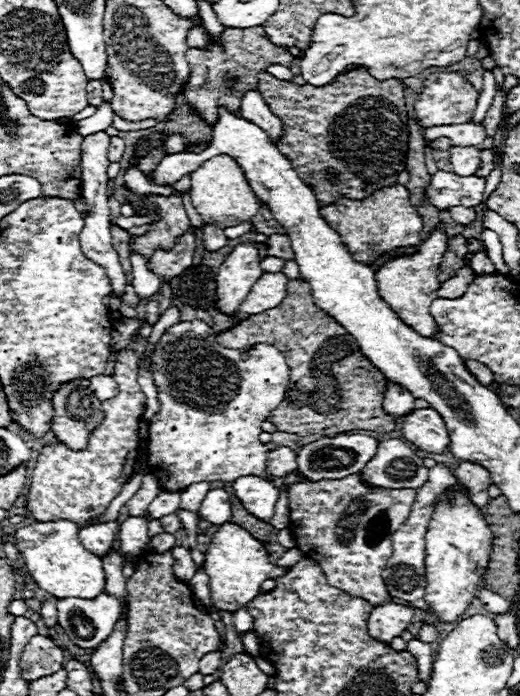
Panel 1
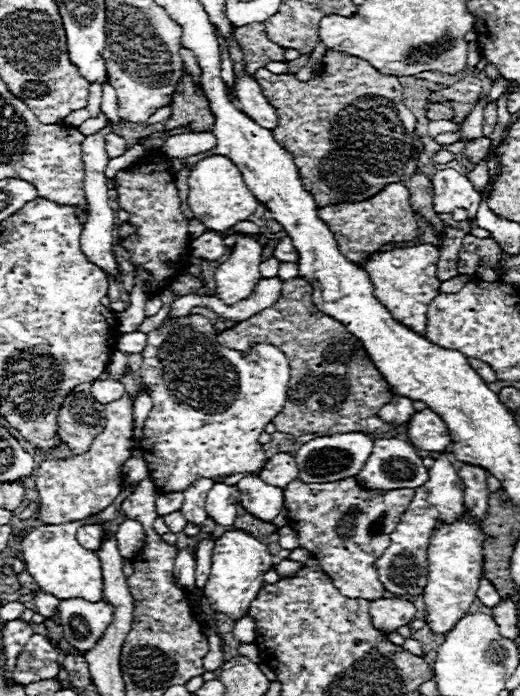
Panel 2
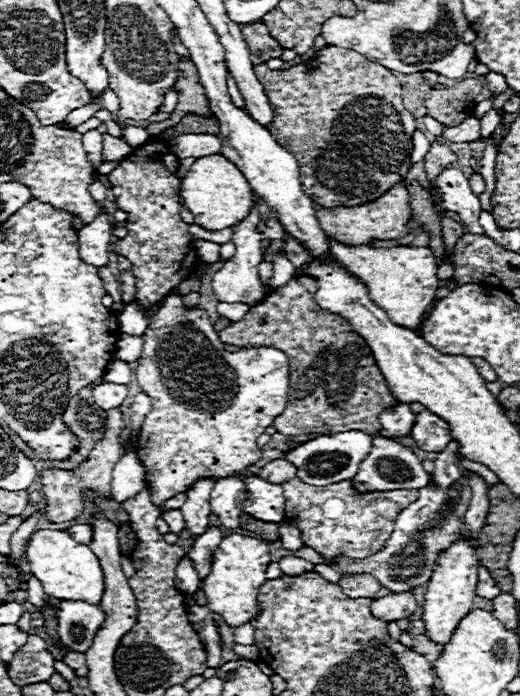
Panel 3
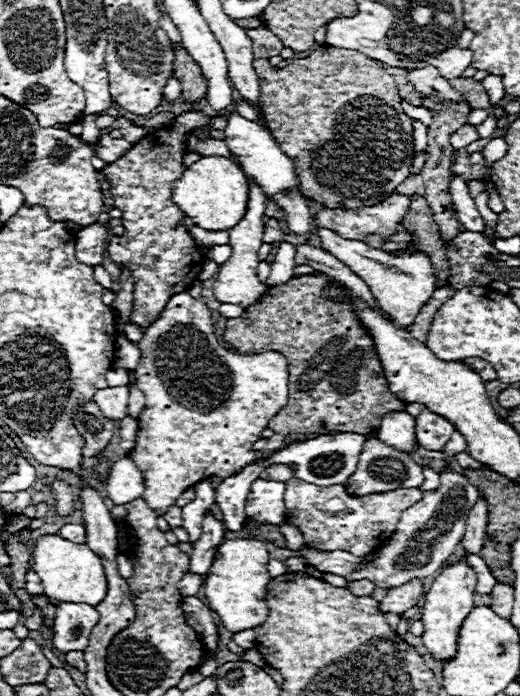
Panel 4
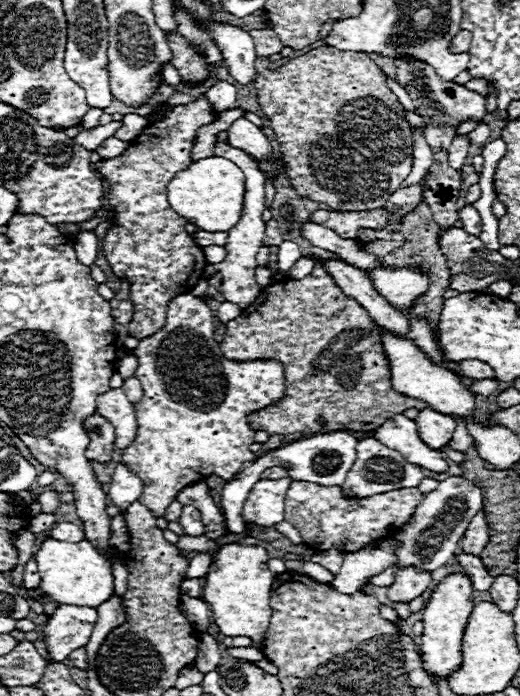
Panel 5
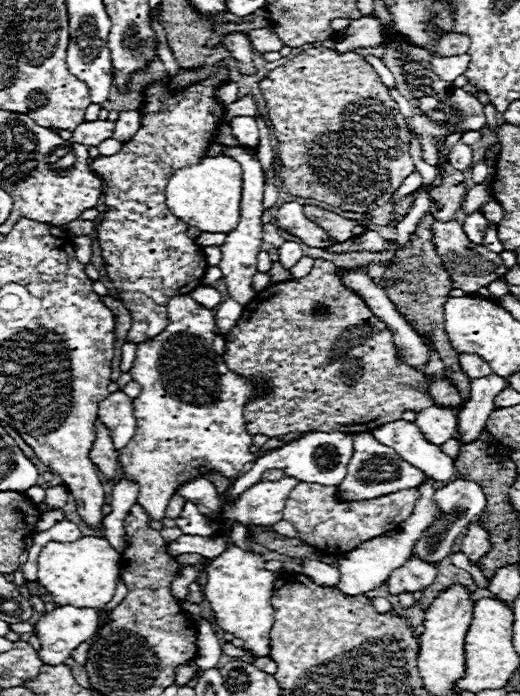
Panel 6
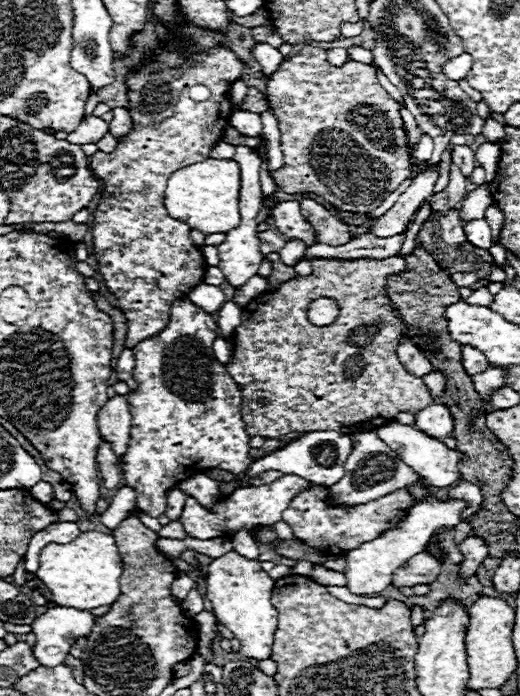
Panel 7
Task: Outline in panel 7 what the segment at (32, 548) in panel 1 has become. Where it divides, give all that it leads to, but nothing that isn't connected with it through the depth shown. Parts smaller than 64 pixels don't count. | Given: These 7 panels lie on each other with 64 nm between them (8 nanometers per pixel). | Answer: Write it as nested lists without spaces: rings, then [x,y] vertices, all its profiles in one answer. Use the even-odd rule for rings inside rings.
[[[98,530],[82,532],[68,544],[48,544],[40,554],[40,568],[36,576],[50,588],[58,606],[92,610],[98,606],[110,606],[120,596],[122,558],[110,534]]]

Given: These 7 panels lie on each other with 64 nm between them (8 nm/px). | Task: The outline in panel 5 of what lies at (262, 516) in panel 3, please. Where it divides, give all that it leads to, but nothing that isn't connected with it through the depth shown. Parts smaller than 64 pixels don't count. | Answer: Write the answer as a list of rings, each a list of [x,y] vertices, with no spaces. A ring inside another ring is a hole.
[[[290,478],[282,480],[258,480],[250,490],[242,518],[258,526],[274,526],[284,520],[284,498],[290,488]]]

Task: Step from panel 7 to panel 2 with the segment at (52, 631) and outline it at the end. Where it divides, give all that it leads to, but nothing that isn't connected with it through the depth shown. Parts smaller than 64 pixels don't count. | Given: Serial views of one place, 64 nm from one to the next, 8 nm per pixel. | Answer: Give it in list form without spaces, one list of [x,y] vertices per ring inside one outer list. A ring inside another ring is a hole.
[[[80,598],[60,600],[60,624],[64,626],[64,638],[76,650],[92,650],[96,640],[104,634],[104,628],[112,622],[112,606],[104,600],[86,602]],[[78,620],[78,622],[76,622]]]

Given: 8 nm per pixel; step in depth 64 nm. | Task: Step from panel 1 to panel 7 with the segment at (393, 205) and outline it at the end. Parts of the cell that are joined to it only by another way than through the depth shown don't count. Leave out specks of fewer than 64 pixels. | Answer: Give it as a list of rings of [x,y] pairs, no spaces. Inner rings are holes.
[[[304,198],[300,200],[300,208],[302,208],[302,216],[306,218],[306,222],[312,224],[316,232],[316,242],[328,246],[342,246],[352,238],[348,226],[316,200]]]

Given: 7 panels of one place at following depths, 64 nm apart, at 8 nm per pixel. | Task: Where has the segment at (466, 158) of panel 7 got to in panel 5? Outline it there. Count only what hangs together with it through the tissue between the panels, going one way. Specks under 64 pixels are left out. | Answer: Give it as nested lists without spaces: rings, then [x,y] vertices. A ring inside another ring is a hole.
[[[458,136],[452,140],[452,144],[448,148],[448,162],[454,170],[460,170],[462,166],[466,166],[468,148],[470,148],[470,142],[466,136]]]

